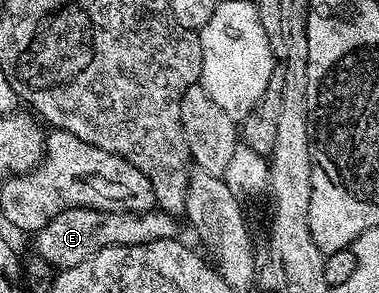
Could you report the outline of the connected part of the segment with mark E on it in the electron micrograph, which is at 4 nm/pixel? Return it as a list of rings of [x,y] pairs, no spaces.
[[[71,207],[57,213],[57,217],[49,221],[49,225],[34,232],[34,254],[44,259],[52,269],[66,269],[81,265],[81,261],[89,261],[89,257],[106,247],[128,247],[152,243],[158,239],[174,239],[180,234],[179,222],[176,216],[158,209],[139,214],[129,211],[98,211],[92,207]]]

